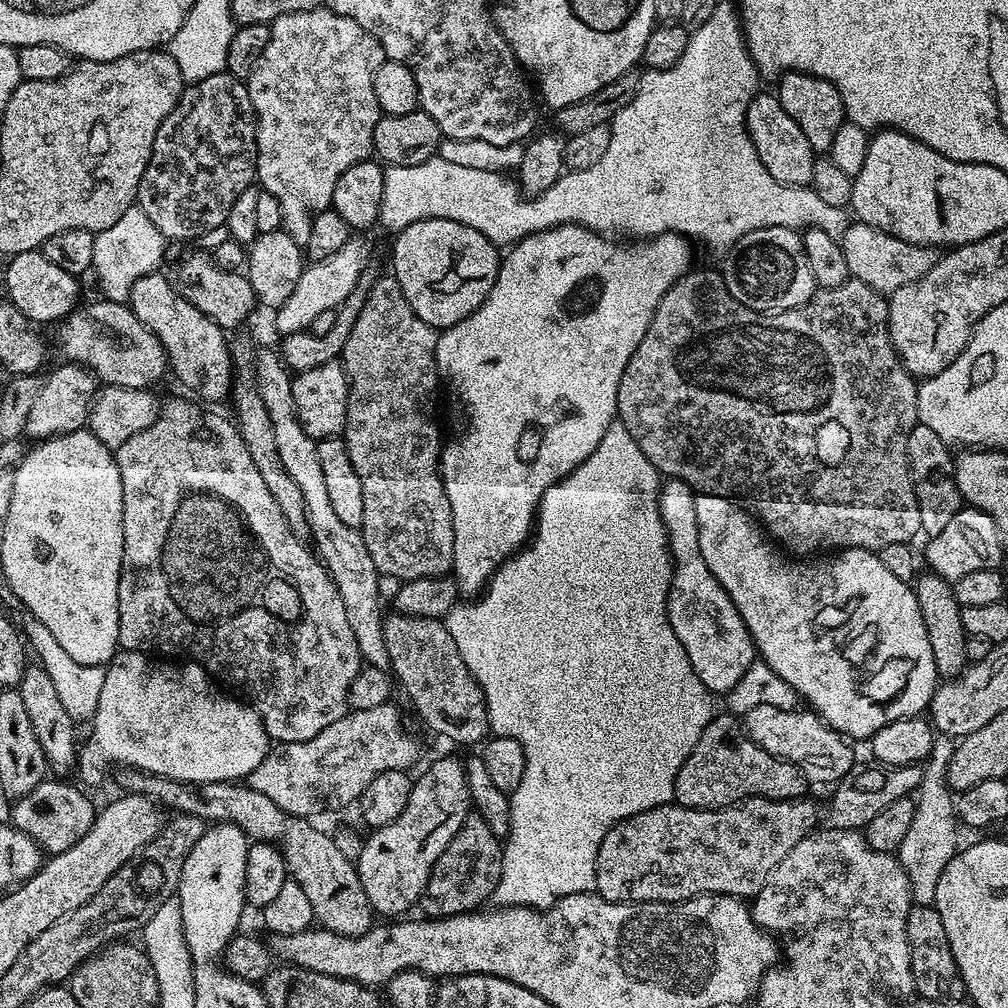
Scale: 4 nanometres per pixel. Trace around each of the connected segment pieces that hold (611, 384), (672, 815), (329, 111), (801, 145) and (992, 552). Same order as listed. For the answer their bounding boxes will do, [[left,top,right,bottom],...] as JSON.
[[436,224,693,598],[595,796,817,904],[246,6,385,246],[744,91,818,189],[922,506,1006,582]]

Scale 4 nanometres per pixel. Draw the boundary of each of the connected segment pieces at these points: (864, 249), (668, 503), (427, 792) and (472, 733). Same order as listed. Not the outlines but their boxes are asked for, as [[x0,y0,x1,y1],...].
[[840,223,941,294],[660,480,758,694],[354,756,471,918],[383,615,490,745]]

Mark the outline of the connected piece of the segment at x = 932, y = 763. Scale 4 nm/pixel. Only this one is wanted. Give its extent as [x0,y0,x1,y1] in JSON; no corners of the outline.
[898,735,958,905]

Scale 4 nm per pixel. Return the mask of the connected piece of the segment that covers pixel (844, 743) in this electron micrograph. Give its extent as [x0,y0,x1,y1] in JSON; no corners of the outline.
[742,706,853,785]

